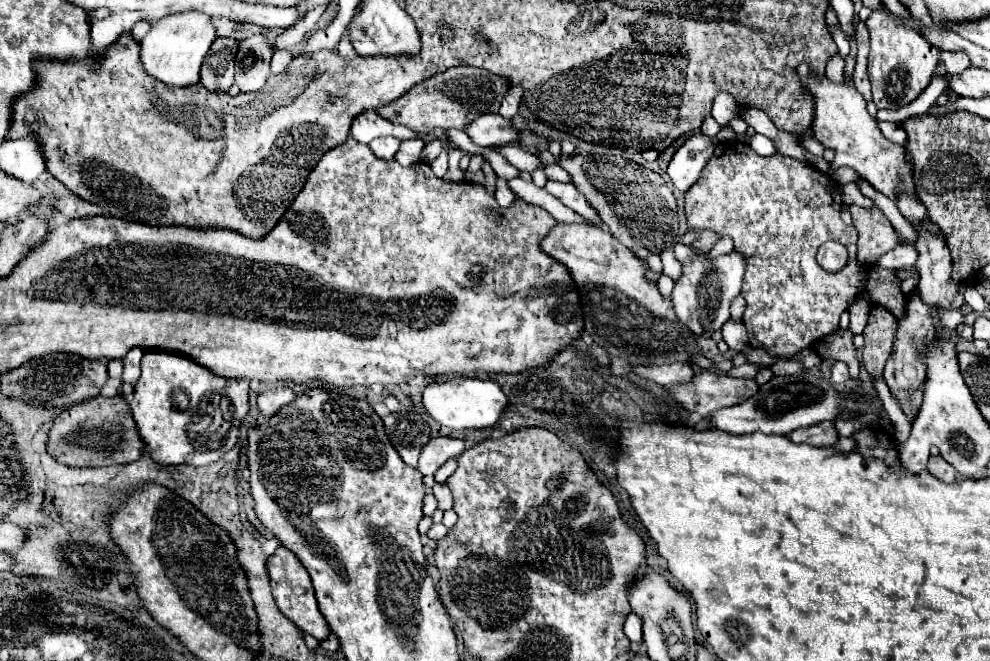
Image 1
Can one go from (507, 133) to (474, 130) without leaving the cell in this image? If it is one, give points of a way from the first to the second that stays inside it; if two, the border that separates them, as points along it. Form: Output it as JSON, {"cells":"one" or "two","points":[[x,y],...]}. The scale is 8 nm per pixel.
{"cells":"one","points":[[477,133]]}

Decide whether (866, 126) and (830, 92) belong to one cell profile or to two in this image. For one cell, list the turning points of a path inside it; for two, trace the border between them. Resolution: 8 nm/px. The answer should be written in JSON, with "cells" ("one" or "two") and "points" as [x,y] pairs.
{"cells":"one","points":[[855,117]]}

